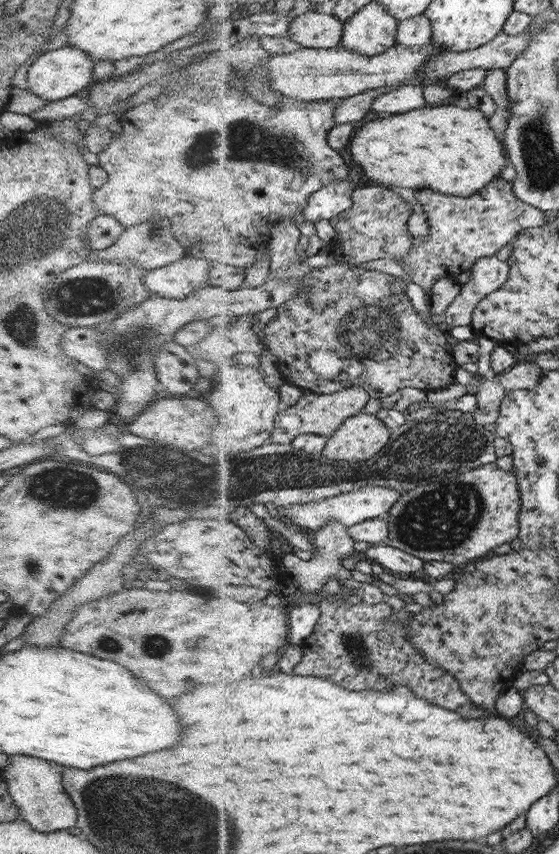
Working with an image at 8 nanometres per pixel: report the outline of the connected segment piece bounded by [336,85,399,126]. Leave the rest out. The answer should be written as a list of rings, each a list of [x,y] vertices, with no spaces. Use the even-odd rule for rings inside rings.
[[[387,86],[375,88],[358,96],[342,99],[339,108],[336,111],[336,124],[348,124],[351,122],[362,122],[370,112],[373,111],[372,106],[380,96],[384,96],[392,92],[399,86]]]

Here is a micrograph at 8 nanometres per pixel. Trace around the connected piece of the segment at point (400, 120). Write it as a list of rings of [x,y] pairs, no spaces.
[[[458,106],[420,108],[410,114],[398,114],[386,120],[376,119],[360,128],[351,142],[351,152],[374,182],[400,188],[432,188],[442,194],[472,196],[488,186],[506,166],[504,148],[498,142],[488,120],[478,110],[462,110]]]

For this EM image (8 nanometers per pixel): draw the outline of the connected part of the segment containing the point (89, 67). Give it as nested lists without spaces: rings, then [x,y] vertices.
[[[66,46],[42,53],[27,71],[25,85],[36,96],[48,101],[57,101],[79,94],[93,81],[93,59],[79,48]]]

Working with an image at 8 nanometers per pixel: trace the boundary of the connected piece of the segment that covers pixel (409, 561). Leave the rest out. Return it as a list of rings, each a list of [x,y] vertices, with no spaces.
[[[388,543],[370,546],[365,554],[369,561],[383,565],[395,573],[422,572],[427,563],[427,560]]]

